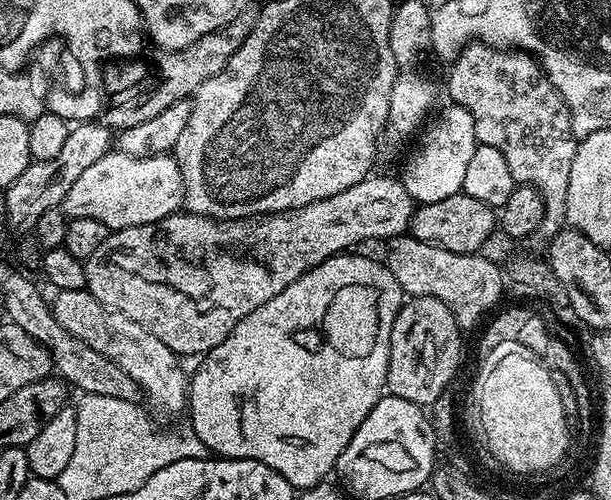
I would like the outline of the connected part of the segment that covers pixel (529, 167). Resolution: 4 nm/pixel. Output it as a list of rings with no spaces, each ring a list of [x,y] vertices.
[[[470,42],[452,61],[449,72],[449,100],[454,105],[461,105],[468,110],[474,119],[475,134],[478,145],[486,144],[495,147],[507,160],[511,178],[517,186],[539,190],[543,198],[543,222],[536,230],[536,239],[548,242],[556,232],[566,227],[565,211],[569,205],[567,182],[571,182],[571,162],[575,162],[575,150],[579,140],[573,134],[573,119],[565,99],[549,77],[545,75],[537,57],[520,50],[494,48],[492,44]]]

